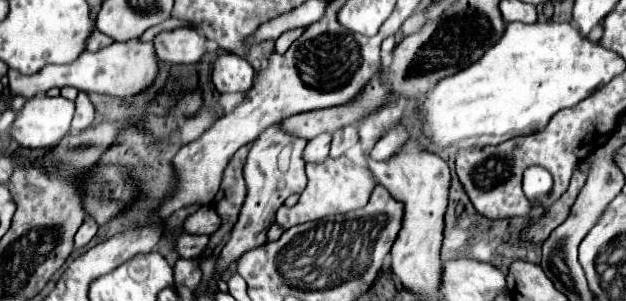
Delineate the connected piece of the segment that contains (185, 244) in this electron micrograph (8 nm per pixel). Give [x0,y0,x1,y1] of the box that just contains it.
[176,233,210,259]

